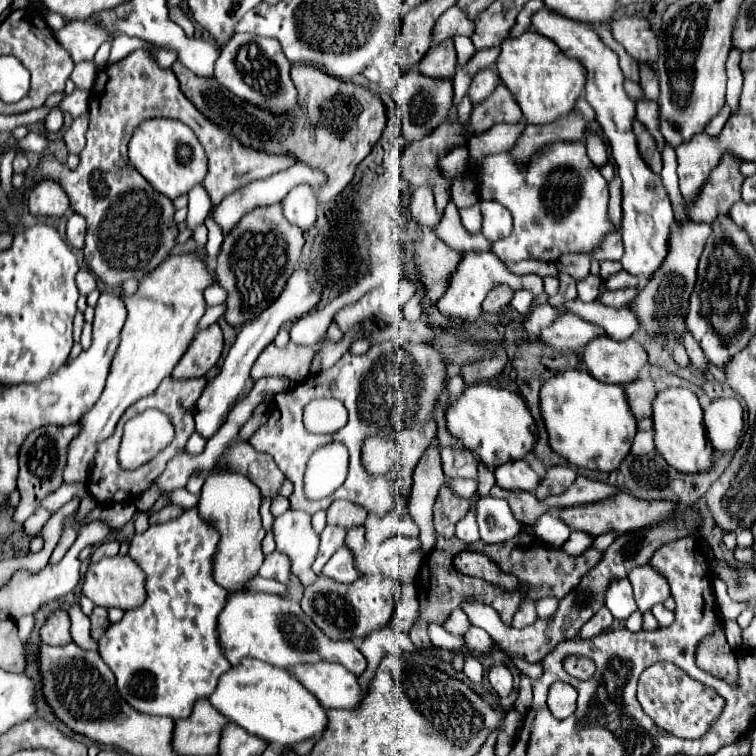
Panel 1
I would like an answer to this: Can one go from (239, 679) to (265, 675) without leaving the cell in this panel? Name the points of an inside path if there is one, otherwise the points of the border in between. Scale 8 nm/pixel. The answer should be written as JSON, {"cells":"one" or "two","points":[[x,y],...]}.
{"cells":"one","points":[[252,678]]}

